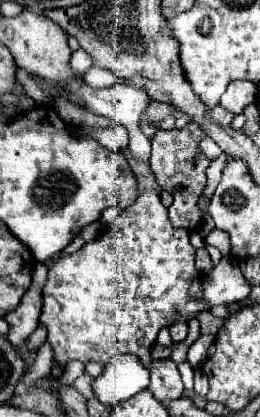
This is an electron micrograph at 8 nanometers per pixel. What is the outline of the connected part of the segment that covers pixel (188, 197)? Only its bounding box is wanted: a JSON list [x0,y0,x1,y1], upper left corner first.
[149,123,209,233]

